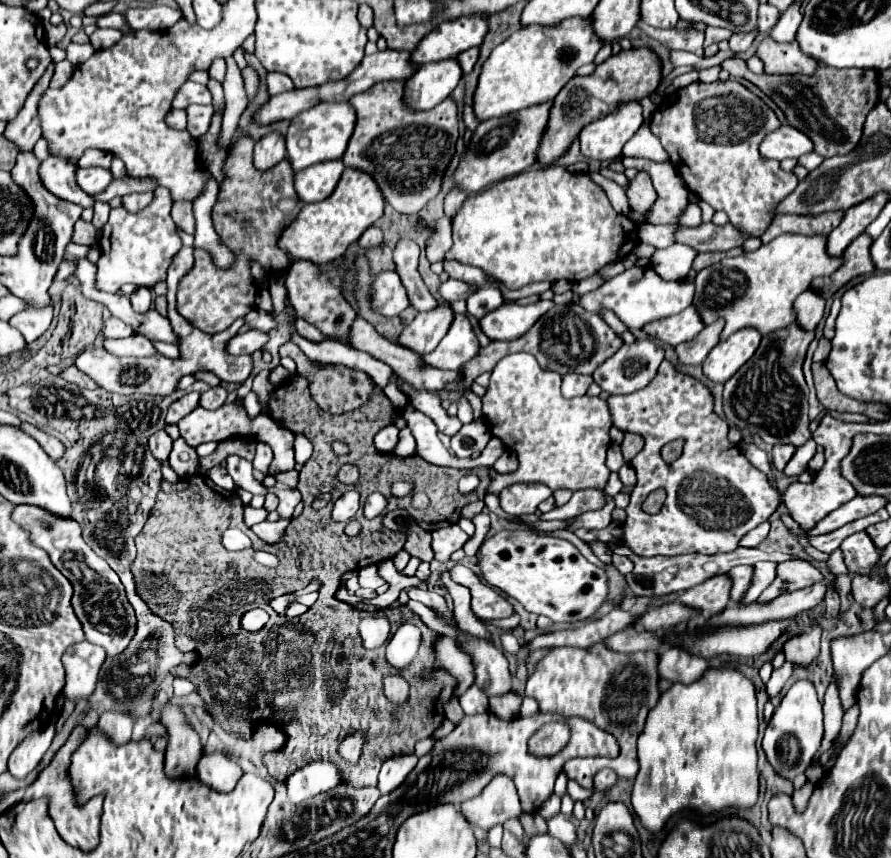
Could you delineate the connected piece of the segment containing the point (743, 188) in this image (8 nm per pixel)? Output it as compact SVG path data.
M731 78L711 84L695 80L689 86L665 96L651 118L651 132L661 140L661 146L667 150L673 168L681 174L687 188L715 210L723 210L733 226L751 236L761 236L767 230L777 202L797 188L797 178L793 172L783 172L777 160L765 160L759 154L759 144L763 142L765 134L771 134L777 130L777 126L781 126L781 122L775 112L739 80Z

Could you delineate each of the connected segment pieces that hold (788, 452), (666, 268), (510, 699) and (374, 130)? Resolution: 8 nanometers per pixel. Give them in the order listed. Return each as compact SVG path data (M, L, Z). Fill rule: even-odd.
M789 444L773 446L773 464L775 464L775 468L783 470L785 464L791 460L793 452L795 452L795 446L789 446Z
M677 242L665 250L657 250L651 258L651 266L655 272L659 272L661 278L665 276L667 280L681 280L689 274L695 256L695 248Z
M515 692L489 698L489 710L503 720L515 718L519 714L519 706L521 706L521 696Z
M389 80L381 84L377 82L377 86L367 92L355 94L349 104L355 108L357 122L347 152L343 154L345 166L371 174L385 200L397 212L417 214L431 198L437 196L443 172L455 152L455 142L459 138L455 102L447 98L433 110L411 114L403 110L403 82Z

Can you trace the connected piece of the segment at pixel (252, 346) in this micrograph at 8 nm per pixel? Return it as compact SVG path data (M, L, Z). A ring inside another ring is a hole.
M249 330L245 334L237 334L235 338L231 338L231 342L225 350L229 350L229 354L233 354L233 356L253 354L255 350L261 350L265 342L267 342L267 334L257 332L257 330Z

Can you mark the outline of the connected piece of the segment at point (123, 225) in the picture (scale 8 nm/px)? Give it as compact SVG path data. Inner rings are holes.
M161 188L155 190L155 200L137 214L127 212L123 206L113 208L109 214L107 224L101 230L99 248L101 256L97 260L97 290L103 292L117 292L123 284L131 282L137 286L151 288L155 282L165 280L165 272L171 264L171 258L179 252L181 238L177 236L175 222L171 218L171 204L169 190Z

